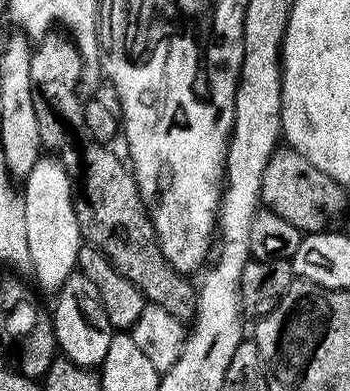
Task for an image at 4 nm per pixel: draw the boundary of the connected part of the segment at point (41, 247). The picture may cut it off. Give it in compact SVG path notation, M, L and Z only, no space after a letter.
M42 155L23 178L25 193L25 238L29 244L29 265L37 281L49 292L56 294L63 283L77 269L77 256L83 244L81 228L73 206L73 182L60 161L52 155Z

